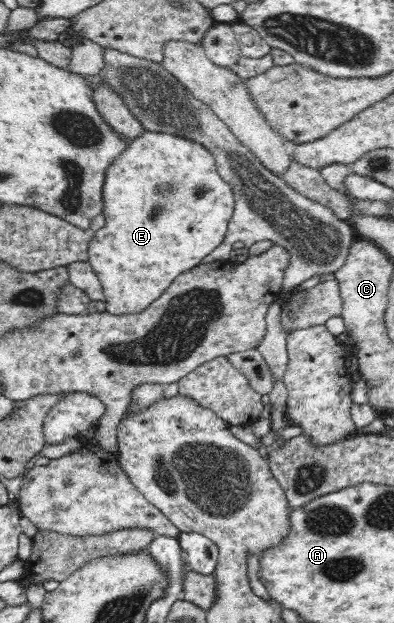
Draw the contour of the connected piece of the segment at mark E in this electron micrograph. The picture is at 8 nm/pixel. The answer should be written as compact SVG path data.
M144 131L131 140L106 167L101 212L104 227L91 238L88 262L103 286L109 314L145 312L178 275L198 266L224 243L235 212L235 196L216 168L214 155L205 146L184 137L152 131Z

